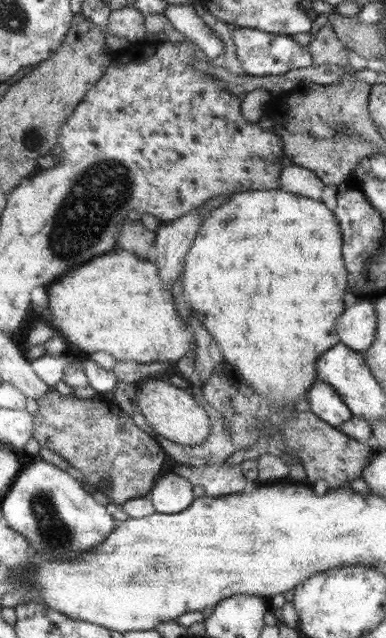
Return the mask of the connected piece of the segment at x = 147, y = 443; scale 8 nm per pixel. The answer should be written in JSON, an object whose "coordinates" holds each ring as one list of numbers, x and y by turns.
{"coordinates":[[53,387,37,402,40,409,34,415,33,438,80,470,94,495,105,504,122,505,149,494,157,476,163,472,166,452,153,437,134,424,131,415,125,414,113,401,61,395]]}

